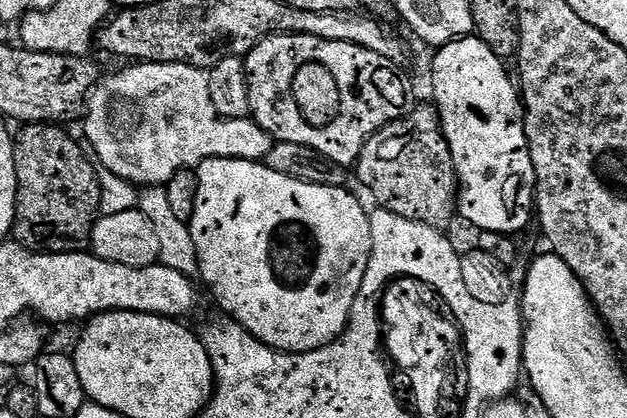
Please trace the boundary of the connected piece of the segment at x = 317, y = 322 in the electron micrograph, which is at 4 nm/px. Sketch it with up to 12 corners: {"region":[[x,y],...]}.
{"region":[[204,160],[188,223],[223,315],[286,354],[346,331],[349,189]]}

